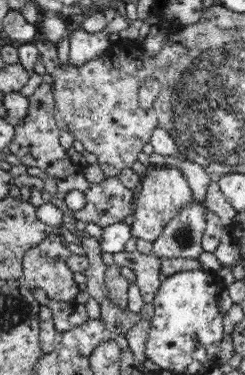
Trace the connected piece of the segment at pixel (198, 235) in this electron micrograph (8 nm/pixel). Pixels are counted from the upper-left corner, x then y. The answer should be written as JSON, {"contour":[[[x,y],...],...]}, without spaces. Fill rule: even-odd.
{"contour":[[[191,200],[152,242],[153,256],[199,258],[204,252],[202,237],[205,229],[205,208],[199,200]]]}

